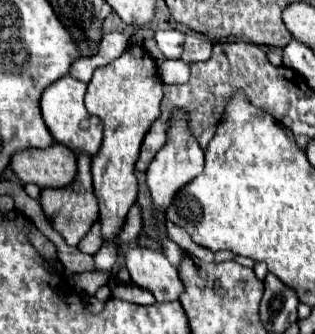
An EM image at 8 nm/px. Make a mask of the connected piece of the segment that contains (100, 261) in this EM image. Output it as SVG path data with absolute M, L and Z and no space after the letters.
M114 242L103 244L93 257L96 268L108 271L112 270L118 257L116 244Z

